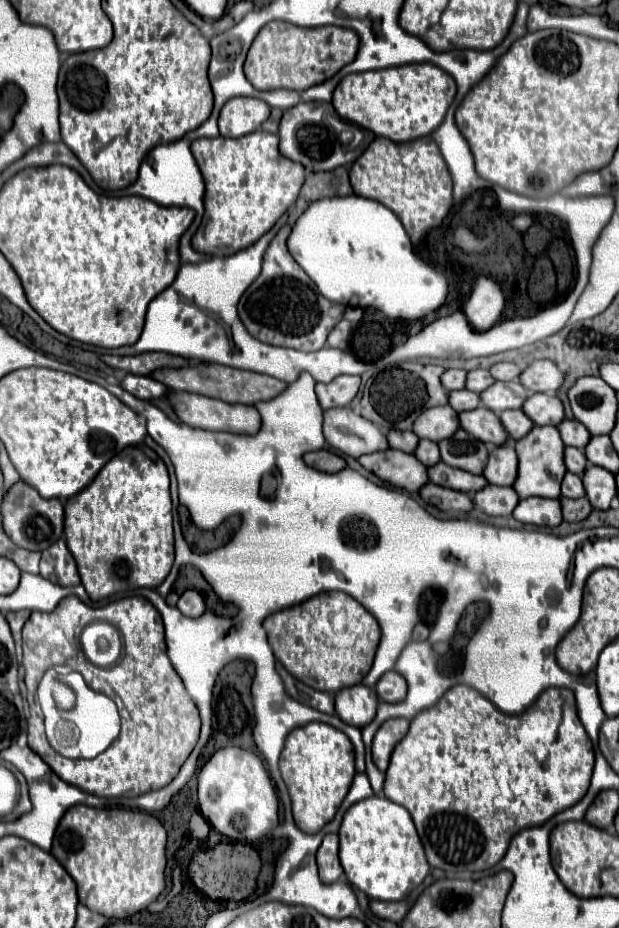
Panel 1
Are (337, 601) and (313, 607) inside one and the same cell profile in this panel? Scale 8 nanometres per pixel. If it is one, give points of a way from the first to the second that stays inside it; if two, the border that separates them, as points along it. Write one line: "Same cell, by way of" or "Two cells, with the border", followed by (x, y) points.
Same cell, by way of (316, 603)

